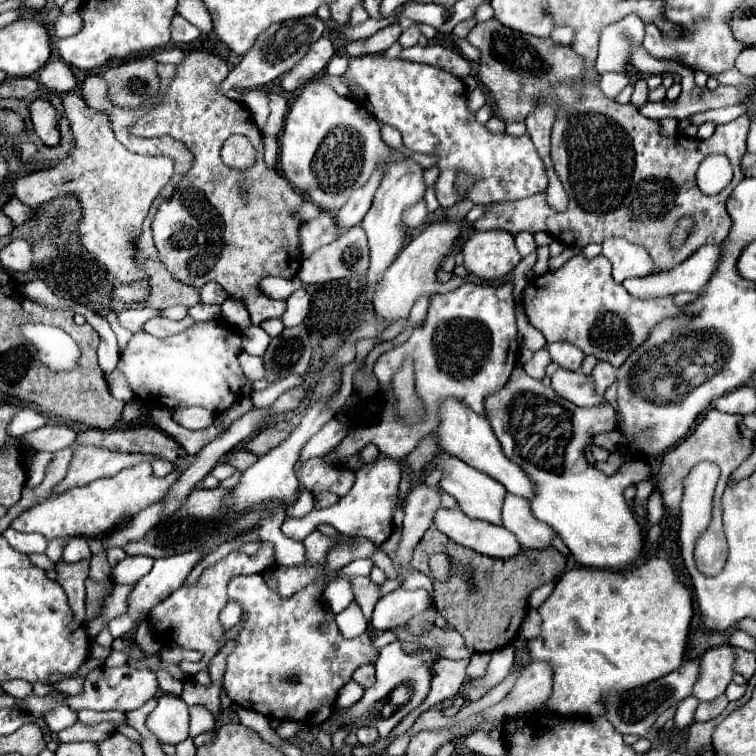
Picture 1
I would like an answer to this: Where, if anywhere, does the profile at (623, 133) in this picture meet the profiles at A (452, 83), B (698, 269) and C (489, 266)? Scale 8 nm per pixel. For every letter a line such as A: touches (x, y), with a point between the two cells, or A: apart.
A: touches (517, 199)
B: touches (688, 257)
C: touches (494, 229)

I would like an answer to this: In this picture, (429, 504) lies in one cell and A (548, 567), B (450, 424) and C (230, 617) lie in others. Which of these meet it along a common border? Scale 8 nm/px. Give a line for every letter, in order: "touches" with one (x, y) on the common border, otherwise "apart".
A: touches (417, 544)
B: apart
C: apart

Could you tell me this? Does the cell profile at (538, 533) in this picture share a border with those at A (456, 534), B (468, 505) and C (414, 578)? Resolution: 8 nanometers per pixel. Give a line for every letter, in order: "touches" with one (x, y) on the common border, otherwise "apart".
A: touches (514, 535)
B: touches (502, 509)
C: apart

